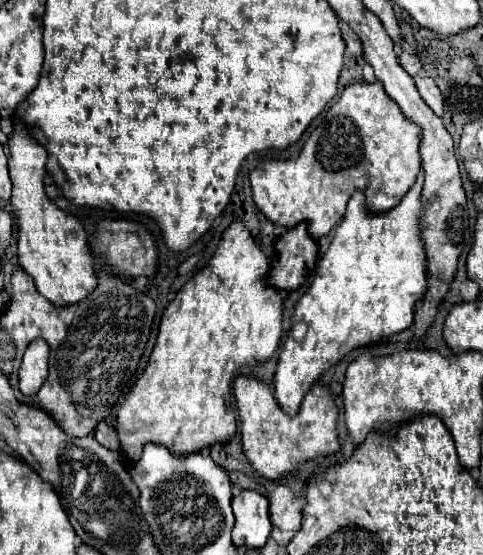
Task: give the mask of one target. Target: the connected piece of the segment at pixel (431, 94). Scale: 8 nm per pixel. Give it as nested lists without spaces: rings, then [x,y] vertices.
[[[416,78],[416,88],[418,88],[418,94],[422,96],[422,100],[434,110],[434,114],[442,116],[444,100],[442,100],[442,94],[440,94],[438,86],[434,84],[434,80],[432,78]]]

